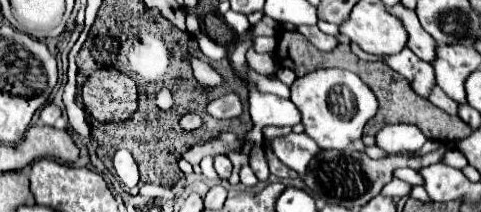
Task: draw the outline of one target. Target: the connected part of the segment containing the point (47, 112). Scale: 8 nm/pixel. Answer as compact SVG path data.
M46 104L42 110L40 110L40 122L46 124L46 126L54 126L54 122L62 116L62 110L56 106L56 104Z

